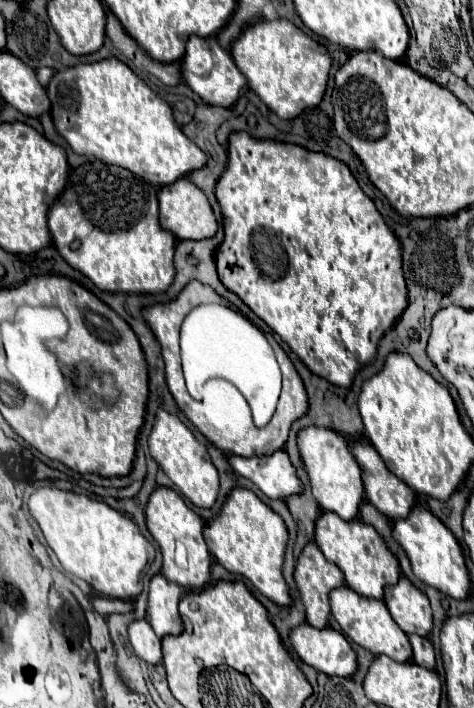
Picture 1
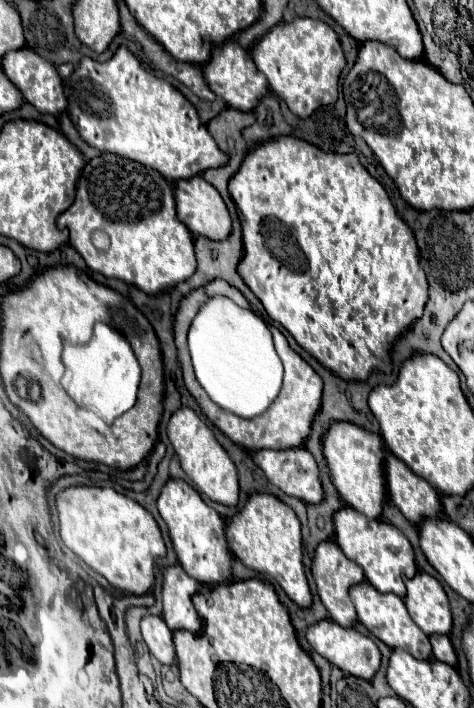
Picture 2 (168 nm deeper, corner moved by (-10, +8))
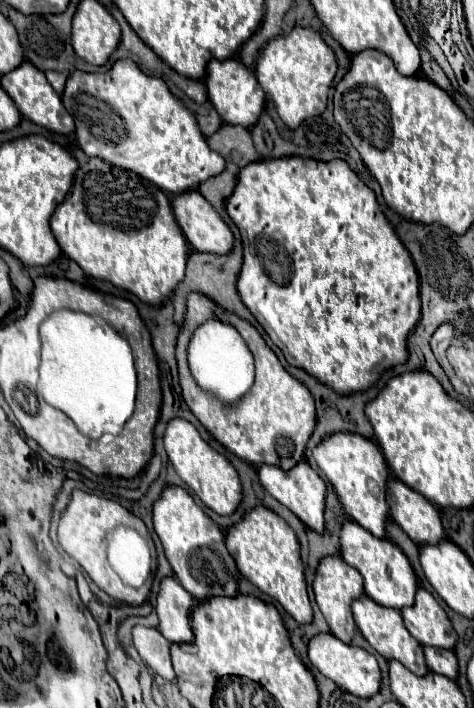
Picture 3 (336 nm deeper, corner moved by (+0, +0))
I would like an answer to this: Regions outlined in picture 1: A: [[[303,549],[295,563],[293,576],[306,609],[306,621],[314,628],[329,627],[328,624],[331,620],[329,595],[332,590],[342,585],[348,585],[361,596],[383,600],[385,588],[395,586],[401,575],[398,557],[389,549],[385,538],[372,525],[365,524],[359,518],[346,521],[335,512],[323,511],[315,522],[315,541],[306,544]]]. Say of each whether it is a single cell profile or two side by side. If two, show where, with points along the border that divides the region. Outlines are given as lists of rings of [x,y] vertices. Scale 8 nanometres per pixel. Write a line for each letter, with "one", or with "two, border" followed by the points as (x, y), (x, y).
A: two, border (315, 541), (319, 550), (343, 573), (345, 584)

